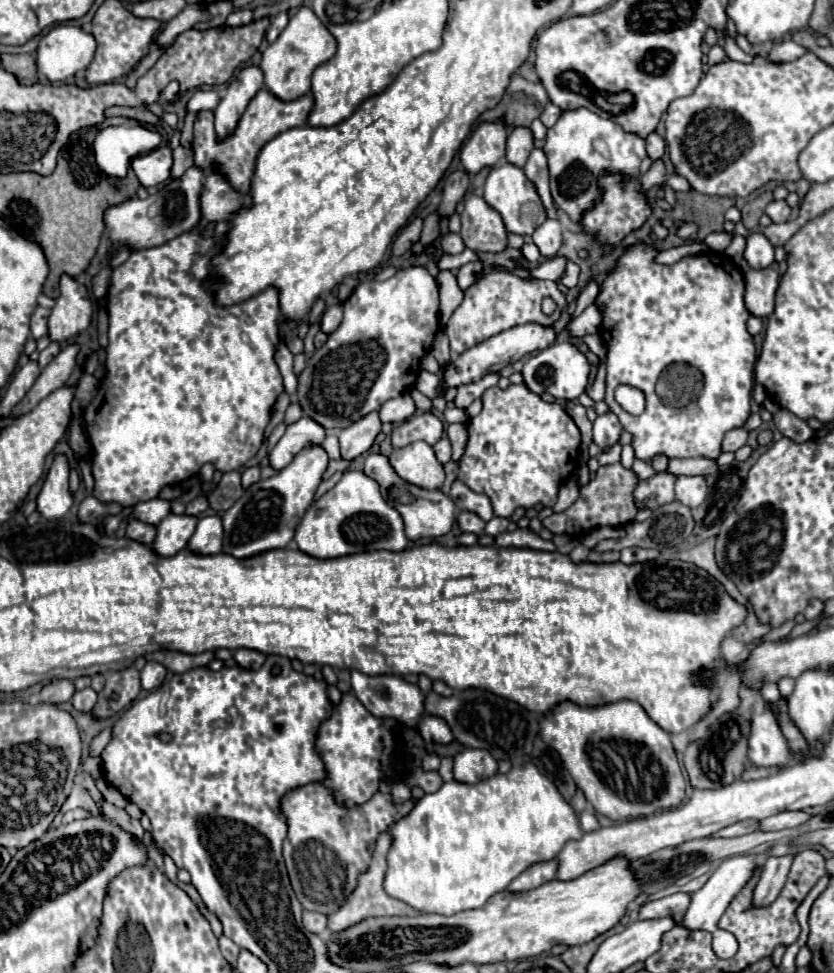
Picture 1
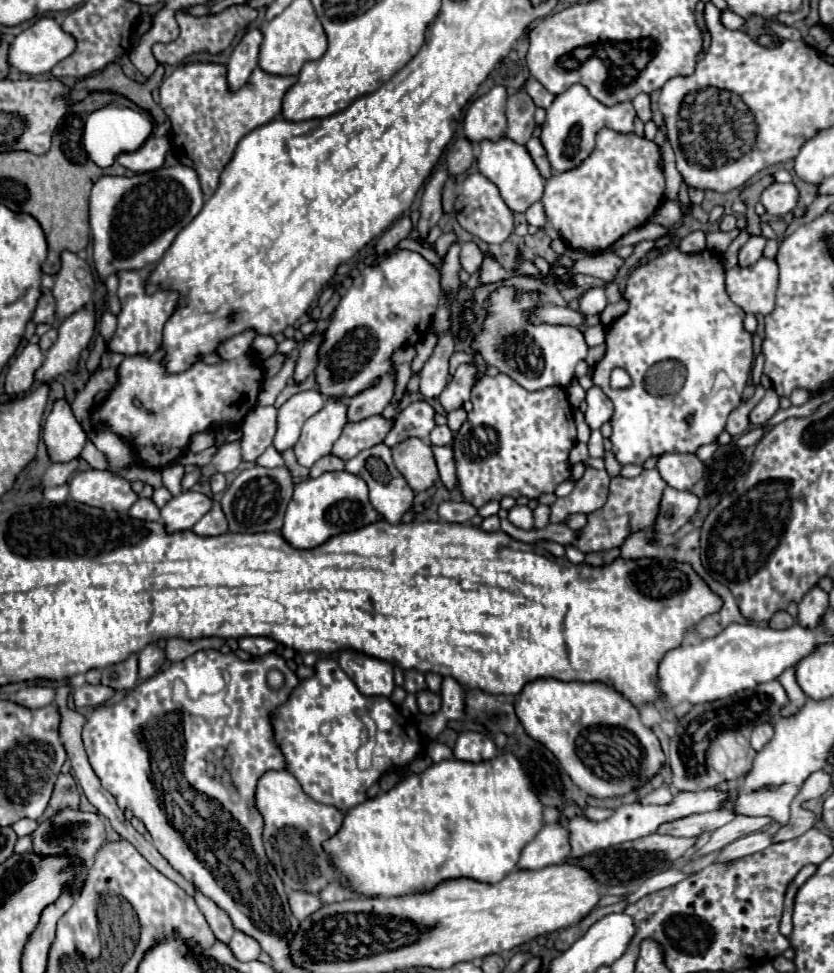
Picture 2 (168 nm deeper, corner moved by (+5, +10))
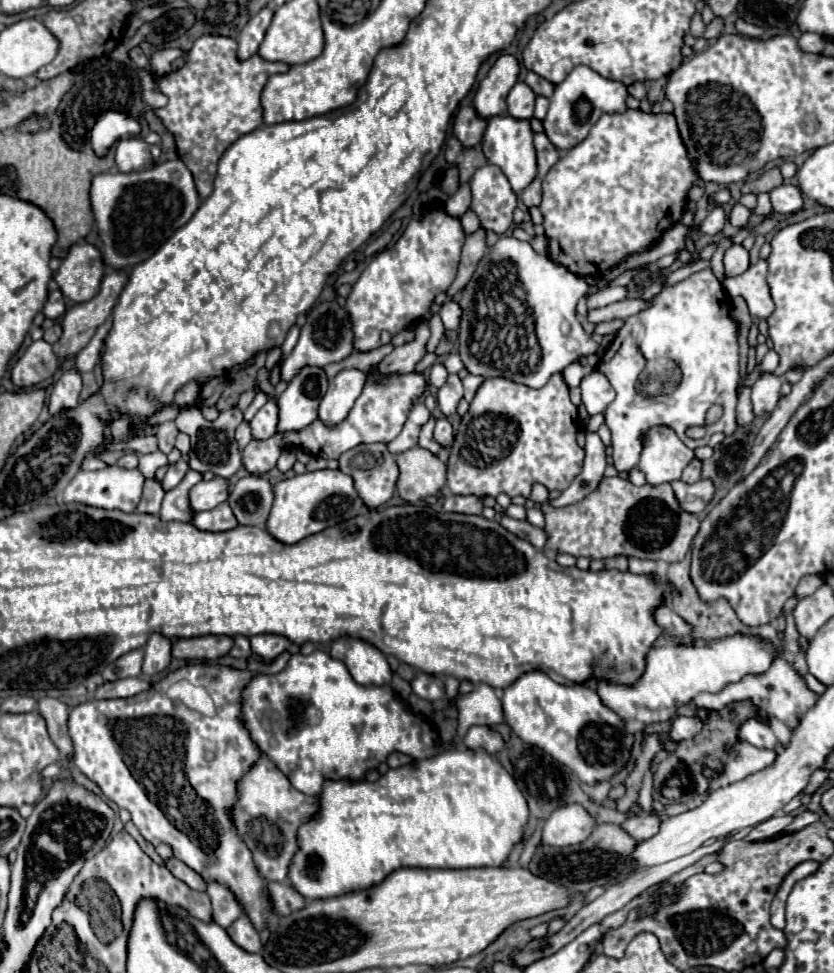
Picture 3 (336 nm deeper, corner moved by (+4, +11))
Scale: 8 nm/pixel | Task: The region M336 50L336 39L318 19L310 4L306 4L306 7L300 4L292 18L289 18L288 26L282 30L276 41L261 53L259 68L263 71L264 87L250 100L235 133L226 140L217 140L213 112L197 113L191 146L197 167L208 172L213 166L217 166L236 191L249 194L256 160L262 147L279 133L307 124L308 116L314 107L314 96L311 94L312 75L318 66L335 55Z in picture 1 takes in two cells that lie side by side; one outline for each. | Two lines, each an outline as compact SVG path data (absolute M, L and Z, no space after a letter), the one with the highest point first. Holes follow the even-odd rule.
M300 4L292 18L289 18L288 26L261 53L259 68L263 71L263 86L284 102L295 101L303 95L311 94L314 70L329 61L336 50L336 39L318 19L310 4L306 4L306 7Z
M260 89L255 97L250 100L246 111L239 120L235 133L228 139L217 140L214 129L214 115L211 111L200 111L194 123L193 145L191 149L194 154L194 163L205 172L213 169L213 166L220 168L229 179L230 185L236 191L249 194L251 192L252 176L256 168L258 154L262 147L272 141L279 133L288 131L293 127L302 127L307 124L308 116L314 107L313 94L303 95L295 101L284 102L269 93L268 89Z

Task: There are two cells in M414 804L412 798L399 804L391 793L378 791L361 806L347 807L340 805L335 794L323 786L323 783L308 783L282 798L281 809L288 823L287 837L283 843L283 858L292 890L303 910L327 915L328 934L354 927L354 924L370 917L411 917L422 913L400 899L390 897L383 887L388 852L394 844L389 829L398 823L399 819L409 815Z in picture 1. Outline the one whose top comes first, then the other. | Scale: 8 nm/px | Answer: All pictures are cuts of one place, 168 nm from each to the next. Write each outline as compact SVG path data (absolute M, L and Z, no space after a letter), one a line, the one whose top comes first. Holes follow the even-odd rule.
M308 783L290 791L282 798L281 809L288 823L286 840L283 843L283 858L290 878L292 890L303 910L315 911L322 915L332 915L342 907L346 899L355 891L359 876L370 868L371 856L375 850L378 835L389 832L389 829L398 823L399 819L410 814L415 801L412 798L402 803L395 802L391 793L374 793L361 806L343 806L336 801L335 794L323 783Z
M383 832L378 835L375 850L371 856L370 868L367 868L367 871L362 872L362 875L359 876L355 891L351 892L351 895L342 904L342 907L338 908L338 911L332 913L332 915L327 916L328 934L354 927L354 924L360 923L363 919L370 917L411 917L422 913L408 905L408 903L390 897L383 887L384 876L386 876L387 871L387 856L393 844L394 838L392 838L389 832Z

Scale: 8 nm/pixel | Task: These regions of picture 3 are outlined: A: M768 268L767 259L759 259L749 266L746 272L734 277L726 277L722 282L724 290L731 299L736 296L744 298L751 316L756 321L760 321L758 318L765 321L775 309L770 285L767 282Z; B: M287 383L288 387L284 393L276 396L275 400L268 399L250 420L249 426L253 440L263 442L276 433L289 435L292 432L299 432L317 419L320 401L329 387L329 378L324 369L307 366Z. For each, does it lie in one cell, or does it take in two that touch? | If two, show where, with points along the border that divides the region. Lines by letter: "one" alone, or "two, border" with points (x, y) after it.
A: one
B: two, border (275, 400), (278, 408), (277, 432)

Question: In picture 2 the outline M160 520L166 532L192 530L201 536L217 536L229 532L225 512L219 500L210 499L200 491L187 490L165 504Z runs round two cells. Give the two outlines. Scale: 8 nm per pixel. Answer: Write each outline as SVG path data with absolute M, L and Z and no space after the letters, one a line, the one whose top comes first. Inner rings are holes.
M187 490L165 504L160 510L160 520L166 532L192 530L193 525L211 509L216 499L210 499L200 491Z
M216 500L207 514L193 525L192 531L201 536L217 536L229 532L226 515L219 500Z

